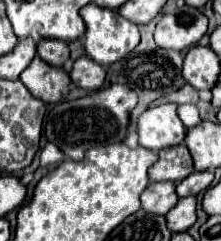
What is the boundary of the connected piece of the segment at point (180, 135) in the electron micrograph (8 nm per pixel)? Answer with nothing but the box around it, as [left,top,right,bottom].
[138,103,186,151]

